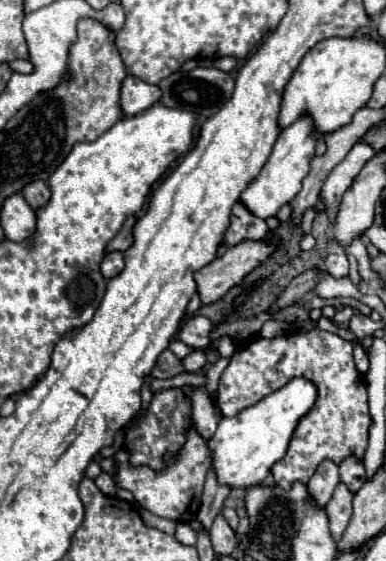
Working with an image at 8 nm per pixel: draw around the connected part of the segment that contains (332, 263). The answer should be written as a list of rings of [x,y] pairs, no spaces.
[[[343,251],[337,253],[329,253],[325,257],[325,271],[331,277],[345,277],[349,273],[349,263],[347,263],[347,255]]]

